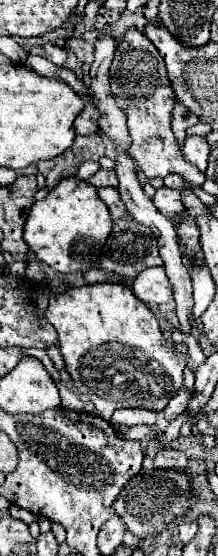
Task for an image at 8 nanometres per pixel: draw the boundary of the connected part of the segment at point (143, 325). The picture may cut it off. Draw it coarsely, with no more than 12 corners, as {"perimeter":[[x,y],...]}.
{"perimeter":[[127,285],[71,287],[45,319],[75,389],[163,411],[185,355]]}

